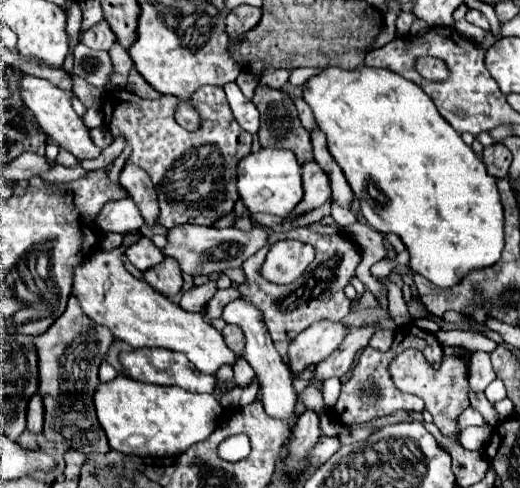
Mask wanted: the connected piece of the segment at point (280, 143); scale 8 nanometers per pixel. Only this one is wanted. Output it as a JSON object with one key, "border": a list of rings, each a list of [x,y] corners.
{"border":[[[260,85],[260,87],[256,87],[252,101],[254,101],[254,105],[256,105],[258,111],[260,111],[260,123],[262,123],[262,127],[260,127],[260,131],[258,131],[260,145],[262,145],[262,147],[290,147],[290,149],[298,155],[300,165],[308,163],[308,161],[312,159],[310,133],[302,127],[292,99],[290,99],[282,89],[272,89],[272,87]]]}

